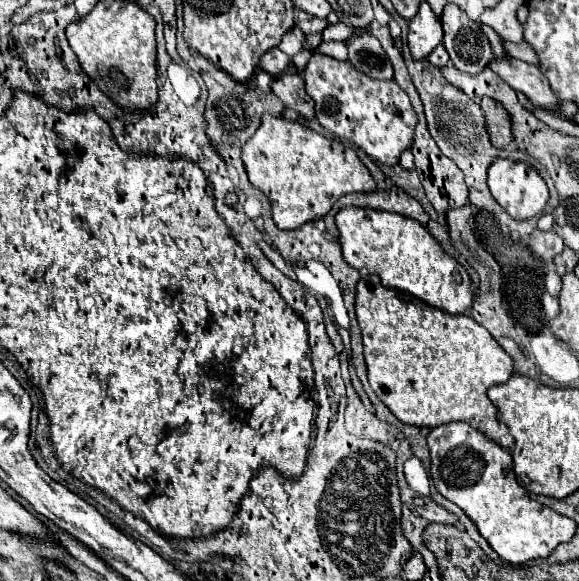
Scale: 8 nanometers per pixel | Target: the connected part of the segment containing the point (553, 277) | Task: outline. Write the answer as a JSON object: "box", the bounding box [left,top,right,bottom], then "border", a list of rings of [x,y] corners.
{"box":[545,270,561,296],"border":[[[547,270],[545,272],[545,288],[551,296],[557,296],[559,288],[561,288],[561,276],[555,270]]]}

